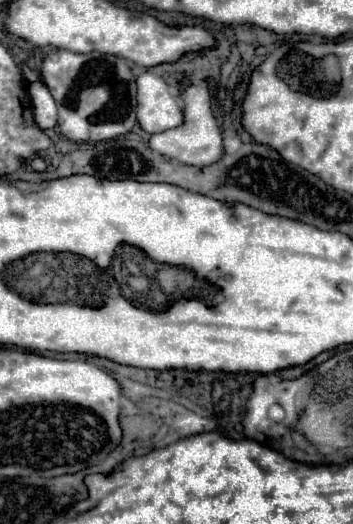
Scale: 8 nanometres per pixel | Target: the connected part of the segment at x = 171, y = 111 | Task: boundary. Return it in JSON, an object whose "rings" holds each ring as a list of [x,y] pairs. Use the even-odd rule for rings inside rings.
{"rings":[[[146,71],[138,77],[138,123],[146,133],[162,133],[184,121],[182,103],[168,91],[162,77]]]}

